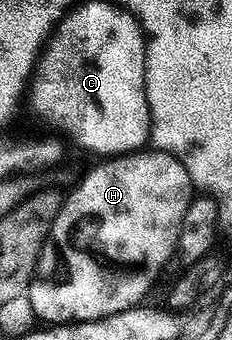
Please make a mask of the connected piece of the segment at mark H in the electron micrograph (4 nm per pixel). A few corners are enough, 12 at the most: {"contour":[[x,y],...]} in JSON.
{"contour":[[154,148],[66,191],[27,288],[43,324],[134,310],[193,187]]}

